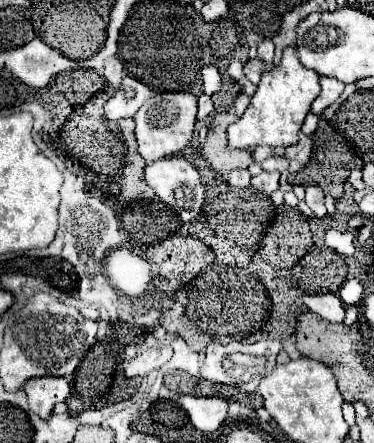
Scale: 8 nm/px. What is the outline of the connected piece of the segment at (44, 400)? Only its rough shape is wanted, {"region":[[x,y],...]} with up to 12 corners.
{"region":[[64,377],[24,383],[30,409],[48,419],[52,407],[70,395]]}

